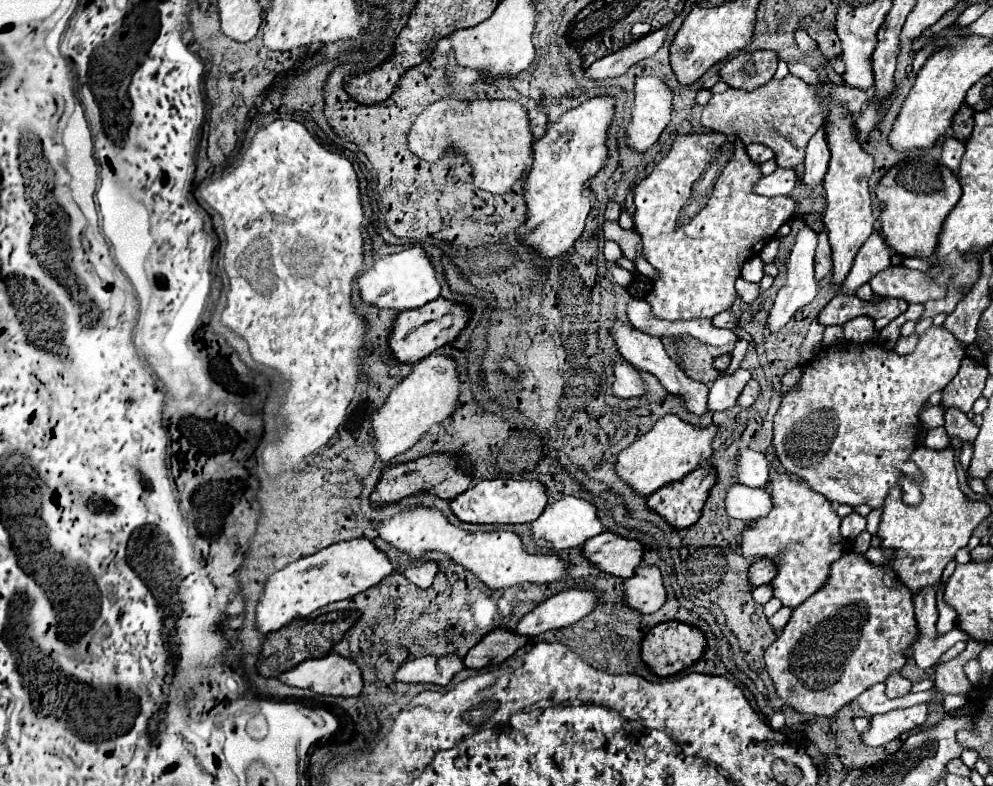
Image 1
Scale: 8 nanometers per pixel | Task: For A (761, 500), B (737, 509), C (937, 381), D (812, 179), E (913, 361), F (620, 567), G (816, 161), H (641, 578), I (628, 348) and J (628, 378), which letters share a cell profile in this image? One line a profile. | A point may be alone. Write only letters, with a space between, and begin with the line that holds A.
A B
C E
D G
F
H
I
J

